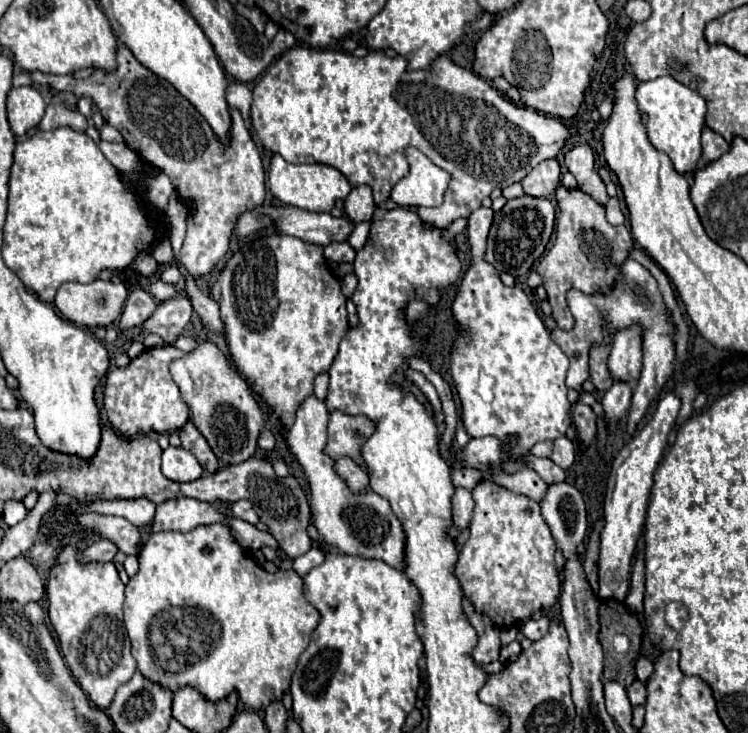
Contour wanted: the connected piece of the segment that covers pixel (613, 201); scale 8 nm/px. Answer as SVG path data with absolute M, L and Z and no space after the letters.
M609 198L609 202L605 204L605 210L607 210L607 222L609 224L623 224L625 222L625 216L619 208L619 200L617 198Z

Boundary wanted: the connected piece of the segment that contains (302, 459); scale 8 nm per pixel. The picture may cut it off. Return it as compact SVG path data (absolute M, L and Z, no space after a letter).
M311 394L299 404L295 422L287 436L289 448L293 456L299 460L299 464L303 466L303 472L309 480L315 528L319 530L321 538L329 546L341 550L343 554L361 556L361 558L377 558L397 570L405 570L407 536L405 536L405 528L401 520L393 514L385 498L377 496L373 490L367 490L363 494L353 494L347 488L347 484L335 474L333 460L323 454L323 448L327 442L327 422L329 422L327 402Z

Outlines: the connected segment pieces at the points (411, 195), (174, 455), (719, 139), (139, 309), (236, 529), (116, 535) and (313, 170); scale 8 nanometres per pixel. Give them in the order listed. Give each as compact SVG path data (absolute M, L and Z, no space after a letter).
M407 148L407 160L411 172L399 180L391 192L393 202L401 206L437 206L443 200L443 192L449 182L449 174L437 168L425 154L415 148Z
M169 446L163 452L161 470L169 480L177 480L177 482L191 482L203 474L203 468L199 466L197 458L191 452L173 446Z
M707 126L703 128L701 144L703 144L703 162L713 162L713 160L717 160L721 154L725 154L729 150L727 140L723 136L715 134L713 130L709 130Z
M145 290L131 292L125 302L125 308L123 308L119 328L127 330L127 328L141 326L155 312L155 308L157 308L157 304L149 292L145 292Z
M233 518L233 524L231 524L231 532L235 536L235 540L243 546L243 548L261 548L261 546L273 546L277 548L277 542L273 540L273 536L269 532L261 532L257 530L253 524L241 520L241 518Z
M79 514L77 522L97 532L101 538L113 540L121 552L137 554L141 550L141 534L139 528L119 516L101 516L101 514Z
M279 154L271 158L269 168L269 190L273 196L277 196L281 202L309 210L309 212L331 212L337 200L347 198L351 192L351 186L347 178L333 166L327 164L291 164L283 160Z

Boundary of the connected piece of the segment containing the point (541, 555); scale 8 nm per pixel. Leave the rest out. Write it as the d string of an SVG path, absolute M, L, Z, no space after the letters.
M481 480L473 488L473 500L475 514L469 526L469 538L457 560L457 578L485 576L483 612L497 622L497 626L513 626L519 620L529 618L531 612L547 614L559 600L561 572L555 566L555 540L541 516L539 504L527 496L505 490L491 480Z

